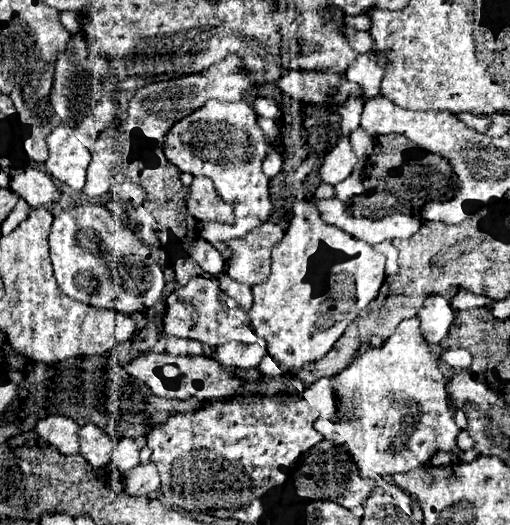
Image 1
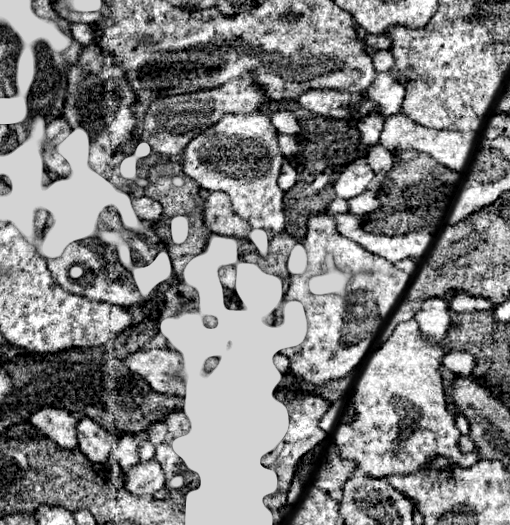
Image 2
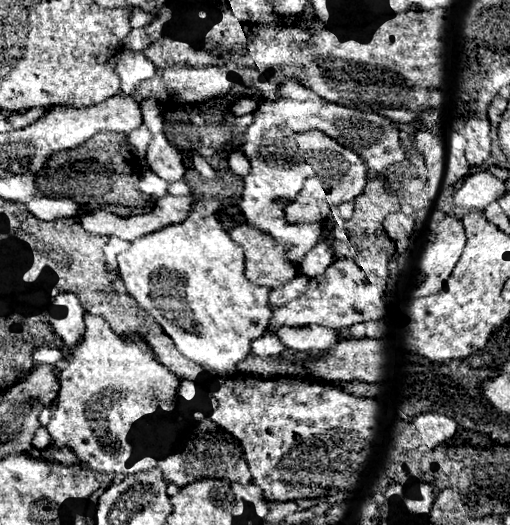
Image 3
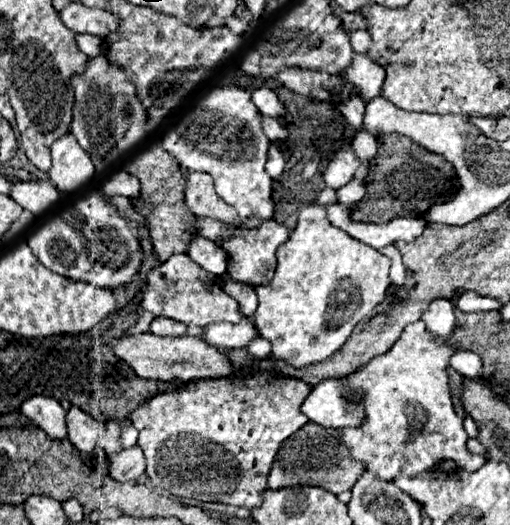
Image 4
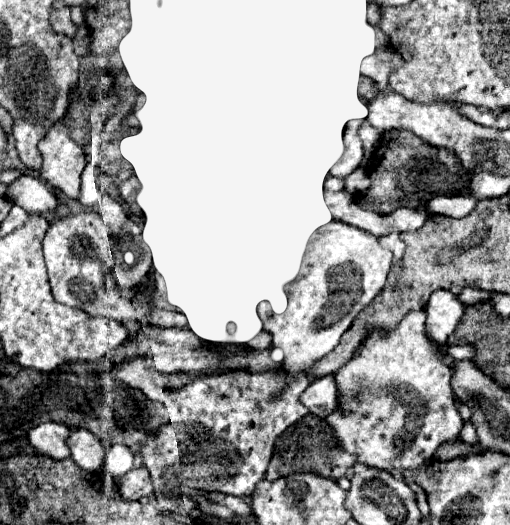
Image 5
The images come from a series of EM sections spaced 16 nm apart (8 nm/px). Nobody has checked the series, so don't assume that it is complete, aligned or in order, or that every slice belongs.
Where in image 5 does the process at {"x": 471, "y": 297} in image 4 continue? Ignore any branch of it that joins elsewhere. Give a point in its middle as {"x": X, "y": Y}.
{"x": 469, "y": 297}

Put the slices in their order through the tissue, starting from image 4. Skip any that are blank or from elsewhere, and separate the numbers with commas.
4, 2, 1, 3, 5

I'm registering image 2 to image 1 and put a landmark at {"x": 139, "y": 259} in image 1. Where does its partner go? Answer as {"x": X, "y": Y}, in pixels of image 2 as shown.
{"x": 136, "y": 254}

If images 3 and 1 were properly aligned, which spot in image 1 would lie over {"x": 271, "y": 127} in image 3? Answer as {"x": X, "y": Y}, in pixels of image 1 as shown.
{"x": 239, "y": 128}

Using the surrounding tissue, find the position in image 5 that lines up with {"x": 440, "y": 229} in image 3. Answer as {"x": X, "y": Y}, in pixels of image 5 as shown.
{"x": 65, "y": 233}

